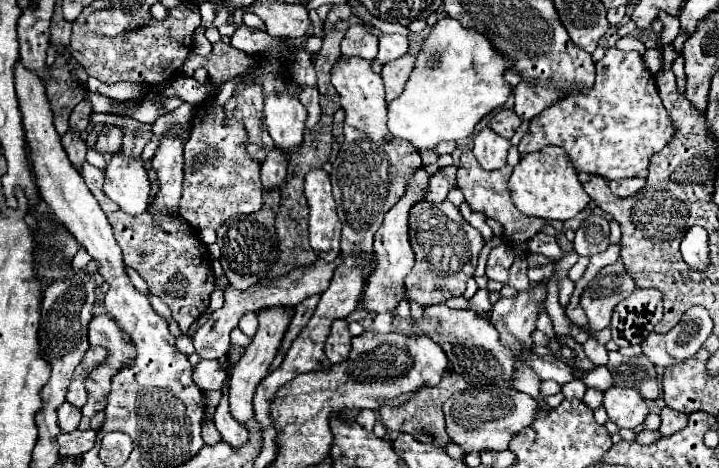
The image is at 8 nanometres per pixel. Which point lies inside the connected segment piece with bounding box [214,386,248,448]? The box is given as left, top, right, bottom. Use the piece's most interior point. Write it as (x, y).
(232, 433)

